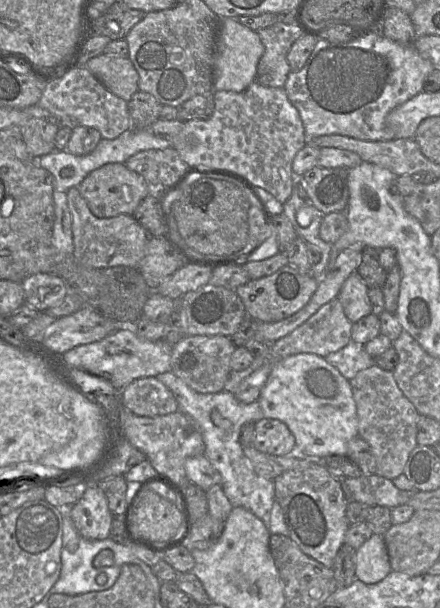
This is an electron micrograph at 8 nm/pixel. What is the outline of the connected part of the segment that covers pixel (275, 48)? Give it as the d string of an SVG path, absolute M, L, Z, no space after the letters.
M281 21L256 32L264 45L264 53L257 65L256 80L267 87L285 87L291 72L287 54L293 43L306 33L298 25Z

